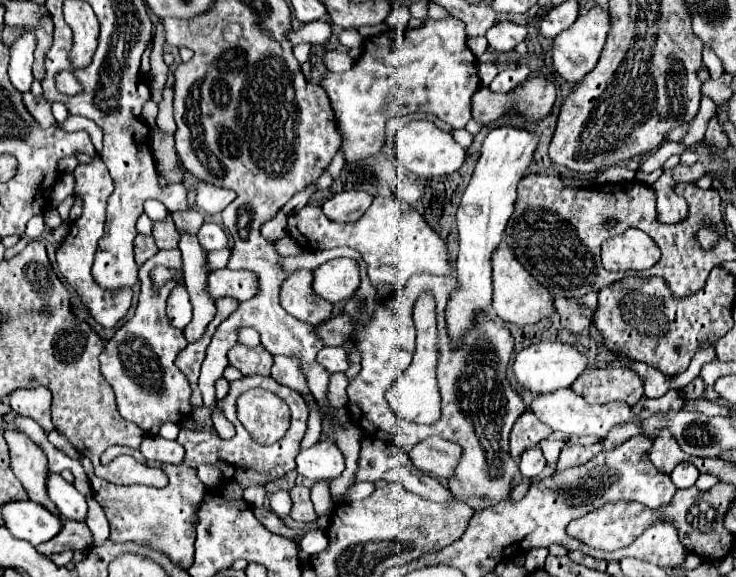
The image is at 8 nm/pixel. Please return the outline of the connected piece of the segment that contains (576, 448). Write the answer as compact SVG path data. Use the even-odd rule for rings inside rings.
M596 442L592 446L580 446L580 444L566 444L560 452L560 458L558 458L558 468L560 470L566 470L570 466L578 466L578 464L584 464L588 462L588 458L596 456L600 450L602 450L602 442Z

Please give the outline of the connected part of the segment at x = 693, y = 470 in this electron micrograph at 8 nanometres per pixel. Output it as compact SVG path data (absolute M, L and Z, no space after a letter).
M690 462L678 464L674 468L674 472L670 474L670 478L672 478L672 482L674 482L676 488L690 488L690 486L694 486L694 482L696 482L698 476L700 476L698 468L694 464L690 464Z

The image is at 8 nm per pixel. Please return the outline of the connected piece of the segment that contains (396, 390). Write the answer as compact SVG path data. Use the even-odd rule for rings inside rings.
M422 294L414 308L414 326L416 326L416 354L408 370L396 378L396 382L386 390L384 398L396 418L416 422L416 424L434 424L440 420L440 392L436 382L436 366L438 366L438 332L436 332L436 300L432 294Z

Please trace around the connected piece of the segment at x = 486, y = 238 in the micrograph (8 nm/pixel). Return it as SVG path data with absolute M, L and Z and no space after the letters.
M510 122L492 128L482 144L482 154L476 162L472 180L462 196L456 220L460 232L460 252L456 260L456 278L458 290L452 292L448 308L446 308L446 322L448 334L454 342L470 330L472 314L476 310L484 310L492 304L492 254L502 242L506 224L514 212L516 202L516 184L526 174L526 168L532 162L532 154L538 146L540 136Z

